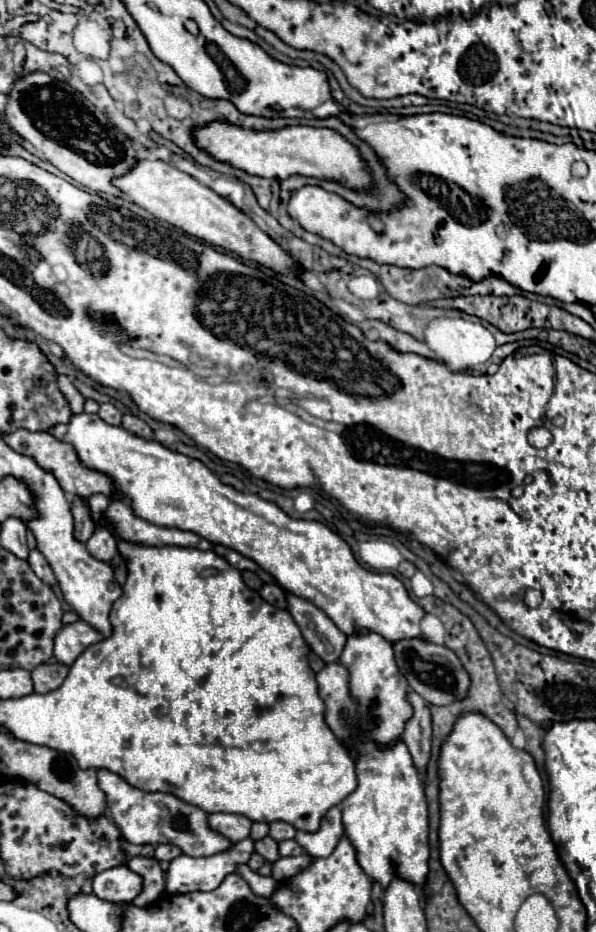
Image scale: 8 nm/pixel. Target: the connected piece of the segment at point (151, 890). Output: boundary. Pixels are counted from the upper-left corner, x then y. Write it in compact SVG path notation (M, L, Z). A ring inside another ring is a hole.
M132 857L128 861L128 867L134 873L142 875L142 879L144 879L144 889L132 903L136 907L152 905L158 899L158 895L164 891L164 873L162 873L158 861L156 859L148 859L148 857Z

